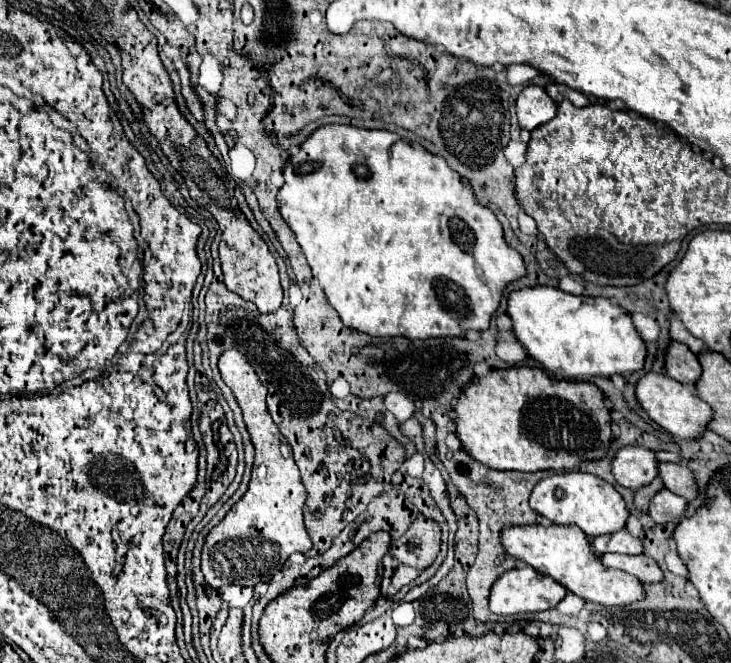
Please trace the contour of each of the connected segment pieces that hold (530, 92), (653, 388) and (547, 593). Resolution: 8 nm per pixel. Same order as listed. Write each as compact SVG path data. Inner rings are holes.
M527 85L517 97L517 119L521 129L533 131L537 125L551 121L555 117L555 111L557 105L539 85Z
M645 373L637 385L635 385L635 399L641 405L641 409L649 415L651 421L655 421L659 427L663 427L667 433L679 439L695 439L699 433L707 429L707 421L711 419L711 407L701 401L693 389L693 385L683 385L667 375L661 373Z
M519 565L507 573L503 573L491 587L489 595L489 607L495 615L517 615L517 613L535 613L555 607L563 597L567 595L567 589L553 581L551 577L545 577L531 569L529 565Z

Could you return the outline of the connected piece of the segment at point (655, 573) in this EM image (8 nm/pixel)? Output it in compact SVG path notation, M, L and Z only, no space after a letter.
M603 553L601 555L603 565L609 569L621 569L625 573L635 575L641 583L657 583L663 579L663 573L655 559L647 555L615 555L615 553Z

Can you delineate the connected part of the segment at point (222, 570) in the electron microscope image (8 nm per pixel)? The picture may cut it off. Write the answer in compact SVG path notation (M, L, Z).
M229 349L219 357L219 373L225 385L233 391L243 411L243 421L255 447L255 463L251 469L247 493L205 537L205 545L201 549L201 571L207 585L215 589L223 585L255 587L259 583L271 581L271 577L283 567L291 553L295 551L305 553L311 549L311 539L307 537L303 525L305 489L301 485L299 469L293 461L291 447L287 447L285 455L283 451L285 437L279 433L277 425L273 423L267 411L265 405L267 389L257 379L249 361L239 351Z

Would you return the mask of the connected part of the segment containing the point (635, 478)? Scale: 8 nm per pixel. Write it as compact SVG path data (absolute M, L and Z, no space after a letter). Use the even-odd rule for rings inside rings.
M621 447L611 461L611 473L619 485L637 491L657 477L657 461L651 449Z

